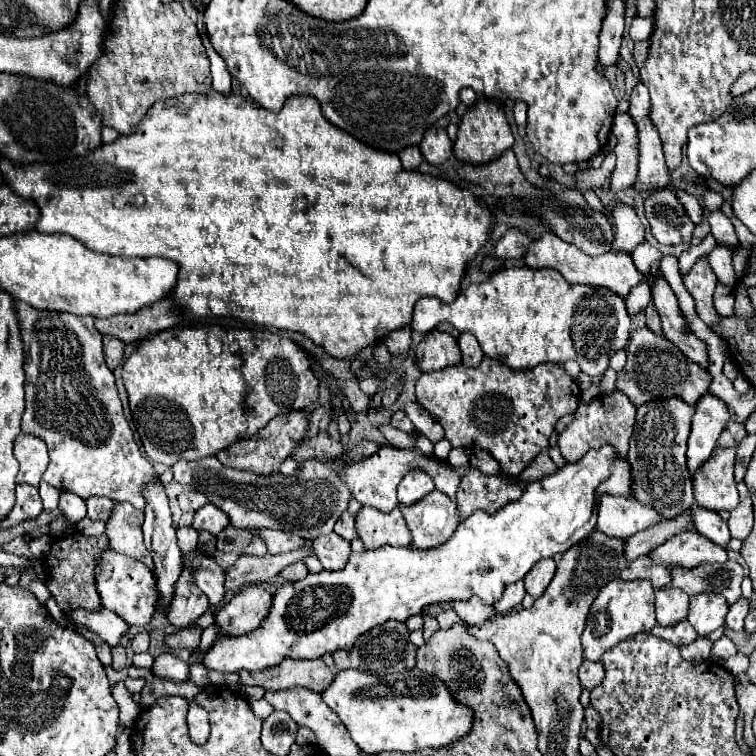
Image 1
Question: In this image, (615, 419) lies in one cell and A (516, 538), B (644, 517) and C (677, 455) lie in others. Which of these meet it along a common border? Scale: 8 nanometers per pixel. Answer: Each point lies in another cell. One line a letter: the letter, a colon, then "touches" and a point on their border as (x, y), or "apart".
A: touches (599, 448)
B: apart
C: touches (631, 433)

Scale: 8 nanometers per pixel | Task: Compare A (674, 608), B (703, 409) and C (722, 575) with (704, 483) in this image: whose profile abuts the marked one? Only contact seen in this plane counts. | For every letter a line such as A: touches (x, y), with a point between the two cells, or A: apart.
A: apart
B: touches (706, 460)
C: apart

